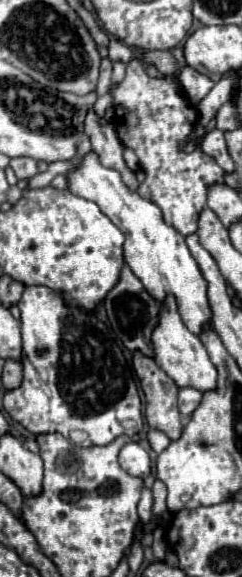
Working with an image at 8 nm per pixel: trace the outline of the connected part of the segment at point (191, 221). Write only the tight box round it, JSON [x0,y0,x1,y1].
[111,51,223,237]

